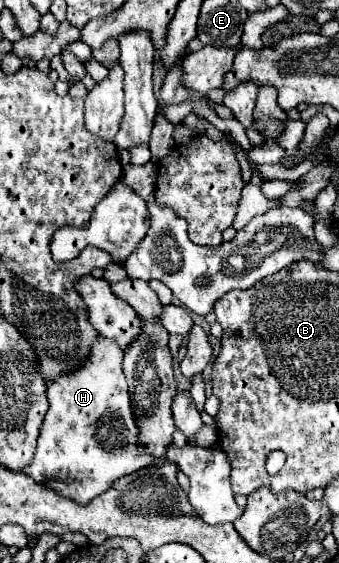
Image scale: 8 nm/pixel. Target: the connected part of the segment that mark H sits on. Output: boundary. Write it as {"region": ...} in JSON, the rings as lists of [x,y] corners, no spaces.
{"region":[[[99,336],[99,342],[91,348],[87,366],[75,370],[75,374],[63,374],[63,378],[49,384],[47,390],[49,410],[37,440],[35,462],[27,466],[27,474],[59,494],[77,498],[81,504],[109,490],[117,478],[151,466],[151,456],[139,454],[137,450],[137,426],[127,398],[121,360],[123,352],[119,346]]]}

